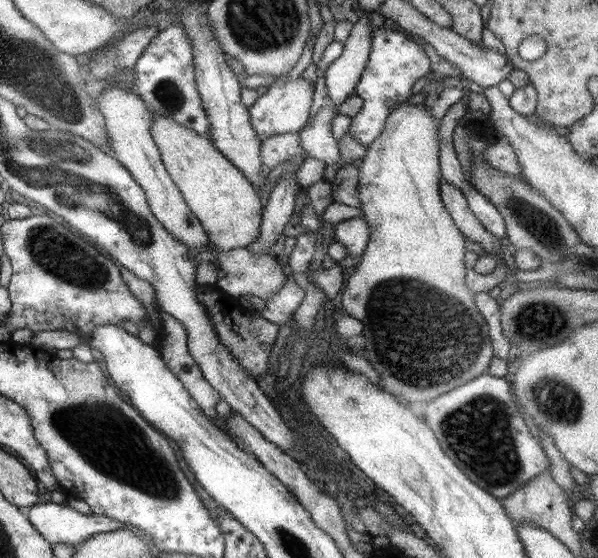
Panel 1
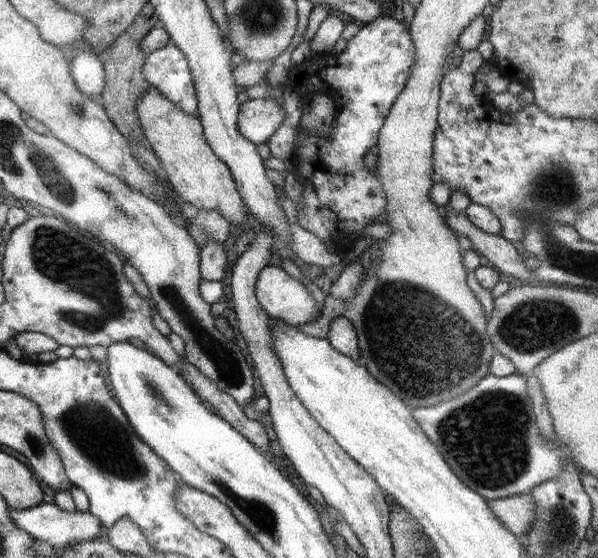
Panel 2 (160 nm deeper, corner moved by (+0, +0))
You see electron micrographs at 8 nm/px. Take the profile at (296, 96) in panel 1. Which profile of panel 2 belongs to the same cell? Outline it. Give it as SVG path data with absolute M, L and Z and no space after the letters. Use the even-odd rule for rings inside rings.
M247 100L238 106L236 132L251 144L265 143L283 116L280 104L275 100Z

